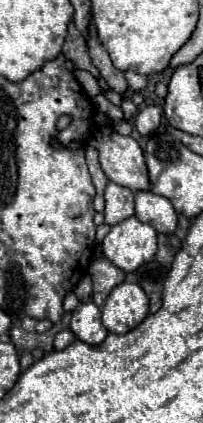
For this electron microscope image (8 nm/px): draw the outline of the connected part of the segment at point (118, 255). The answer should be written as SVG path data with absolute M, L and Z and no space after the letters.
M128 217L110 229L102 241L102 251L116 267L130 273L156 255L156 237L158 233L152 225Z

